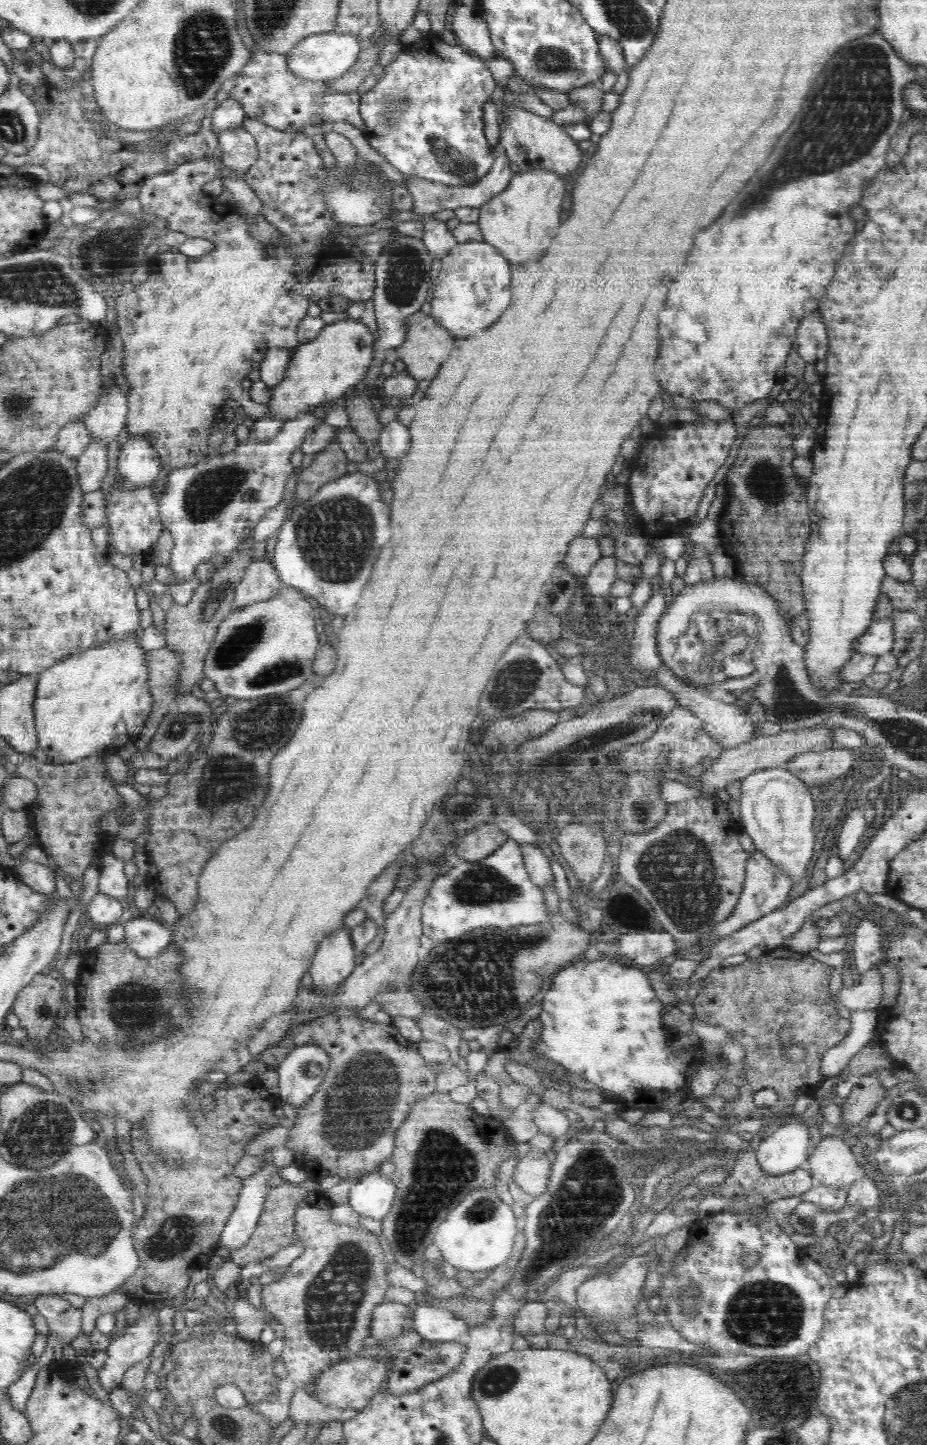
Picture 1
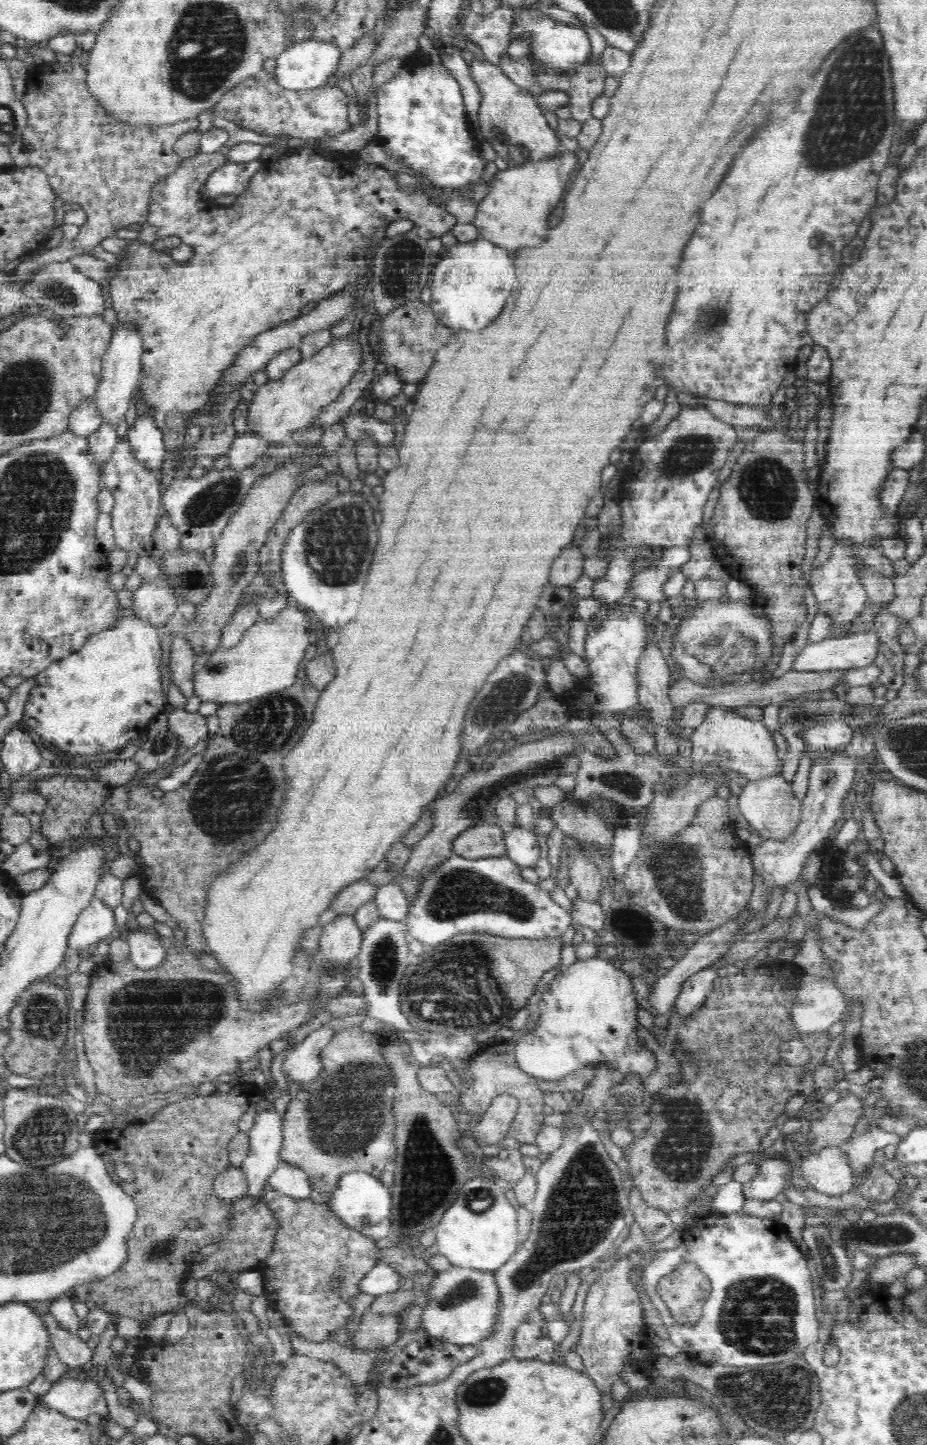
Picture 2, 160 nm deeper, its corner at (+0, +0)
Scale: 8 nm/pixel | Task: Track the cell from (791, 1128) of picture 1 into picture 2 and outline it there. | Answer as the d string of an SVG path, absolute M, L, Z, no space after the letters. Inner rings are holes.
M787 1157L766 1159L759 1164L760 1171L751 1181L743 1184L742 1198L748 1200L774 1200L784 1189L784 1178L790 1178L792 1164Z

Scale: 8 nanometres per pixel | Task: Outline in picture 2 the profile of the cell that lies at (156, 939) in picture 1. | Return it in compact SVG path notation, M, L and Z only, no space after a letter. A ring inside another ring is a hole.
M139 928L132 930L126 938L129 943L130 960L142 969L156 968L164 961L166 949L153 930Z

